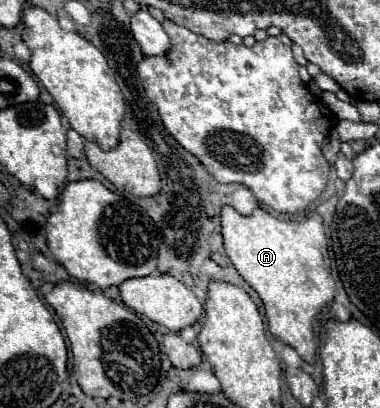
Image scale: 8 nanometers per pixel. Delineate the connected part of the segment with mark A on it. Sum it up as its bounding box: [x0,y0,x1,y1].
[221,205,335,363]

